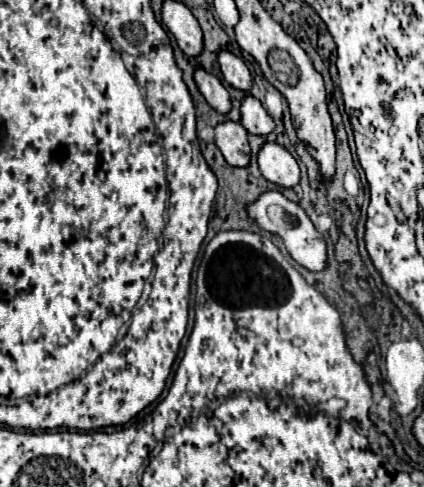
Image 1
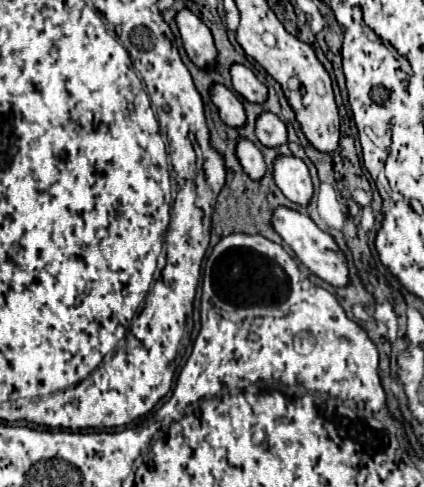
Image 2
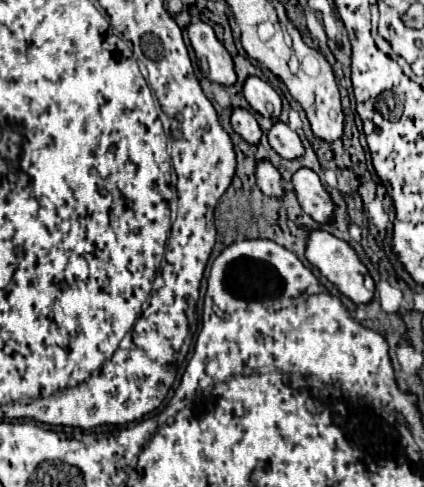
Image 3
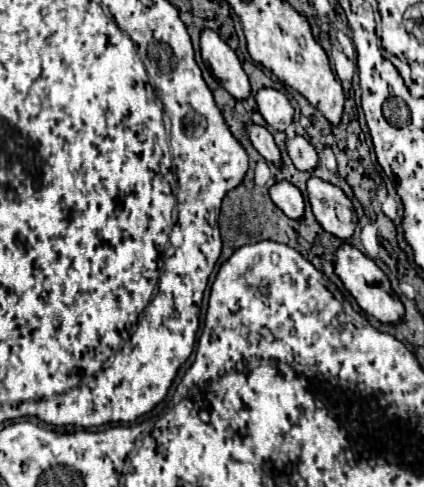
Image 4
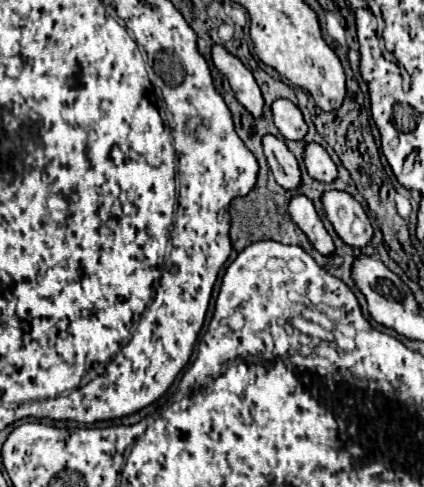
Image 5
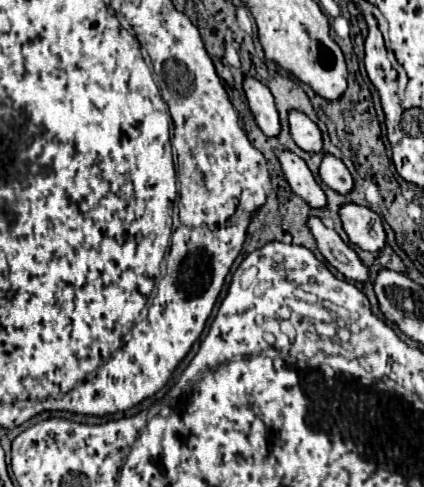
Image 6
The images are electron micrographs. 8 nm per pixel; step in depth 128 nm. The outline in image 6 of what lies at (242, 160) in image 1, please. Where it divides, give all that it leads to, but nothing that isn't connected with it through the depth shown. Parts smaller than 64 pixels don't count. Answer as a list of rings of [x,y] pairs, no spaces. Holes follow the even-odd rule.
[[[310,218],[308,226],[328,264],[332,264],[348,280],[354,280],[360,284],[370,280],[370,268],[358,258],[358,254],[348,244],[344,244],[344,240],[336,234],[336,230],[326,228],[320,218]]]

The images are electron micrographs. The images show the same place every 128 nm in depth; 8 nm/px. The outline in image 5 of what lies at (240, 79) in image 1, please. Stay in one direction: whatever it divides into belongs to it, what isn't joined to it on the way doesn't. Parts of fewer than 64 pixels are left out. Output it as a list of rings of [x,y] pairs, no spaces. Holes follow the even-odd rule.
[[[280,98],[272,104],[272,112],[274,112],[274,124],[278,126],[278,130],[282,132],[282,136],[286,140],[304,140],[306,138],[308,126],[296,104]]]

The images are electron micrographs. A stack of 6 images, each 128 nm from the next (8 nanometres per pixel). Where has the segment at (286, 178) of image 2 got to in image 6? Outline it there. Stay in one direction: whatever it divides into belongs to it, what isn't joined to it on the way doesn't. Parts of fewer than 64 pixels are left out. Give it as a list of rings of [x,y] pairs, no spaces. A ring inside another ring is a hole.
[[[344,204],[340,208],[342,226],[352,244],[368,252],[380,252],[386,246],[386,232],[380,214],[358,204]]]

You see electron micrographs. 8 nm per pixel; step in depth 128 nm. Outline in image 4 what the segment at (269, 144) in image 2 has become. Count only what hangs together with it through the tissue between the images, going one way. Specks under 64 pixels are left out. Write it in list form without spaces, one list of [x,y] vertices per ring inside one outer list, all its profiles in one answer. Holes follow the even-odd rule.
[[[294,136],[292,140],[288,140],[286,148],[288,148],[288,156],[292,158],[292,162],[298,170],[308,172],[308,170],[314,170],[318,166],[318,154],[306,138]]]

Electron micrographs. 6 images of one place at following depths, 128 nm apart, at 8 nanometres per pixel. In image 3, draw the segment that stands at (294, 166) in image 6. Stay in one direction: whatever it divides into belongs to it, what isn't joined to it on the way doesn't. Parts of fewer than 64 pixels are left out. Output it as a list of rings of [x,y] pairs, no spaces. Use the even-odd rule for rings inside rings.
[[[234,110],[232,112],[232,128],[250,144],[258,146],[260,138],[262,138],[262,130],[258,126],[258,122],[254,120],[254,116],[248,112],[248,110]]]

